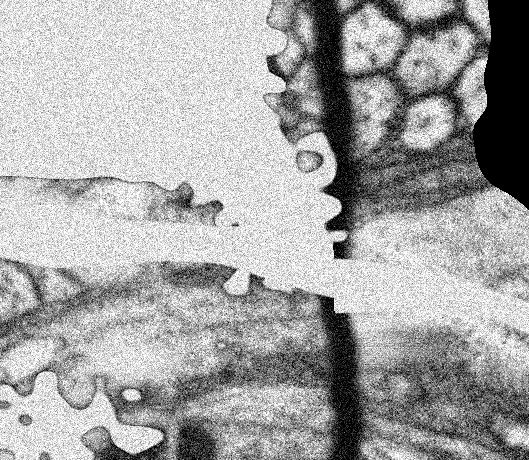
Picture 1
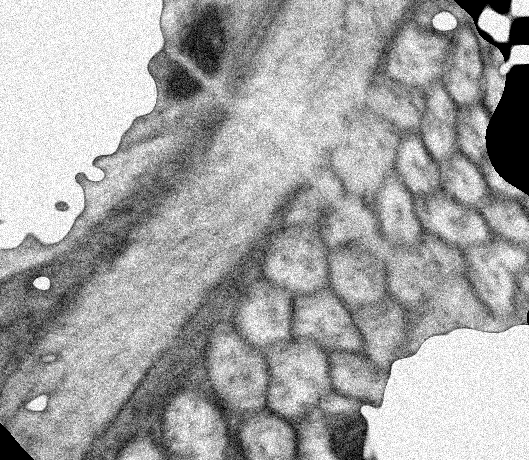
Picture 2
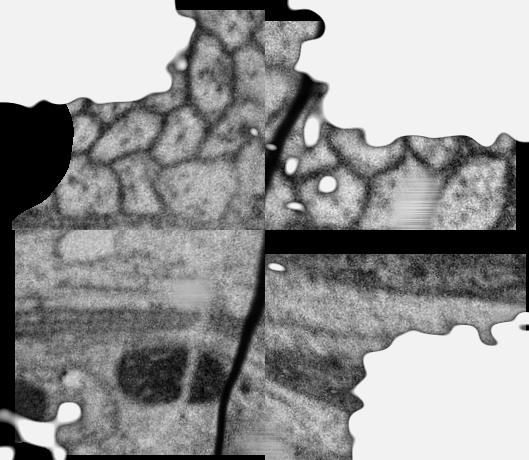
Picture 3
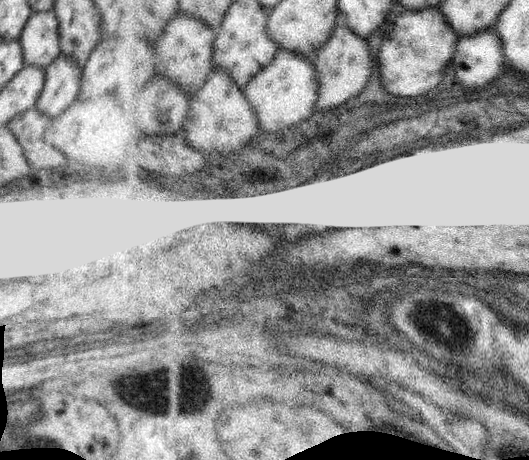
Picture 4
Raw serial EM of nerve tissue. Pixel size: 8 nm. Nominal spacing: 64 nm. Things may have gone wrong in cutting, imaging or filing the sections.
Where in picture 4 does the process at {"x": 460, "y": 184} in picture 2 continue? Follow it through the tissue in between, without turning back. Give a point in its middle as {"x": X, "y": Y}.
{"x": 41, "y": 43}

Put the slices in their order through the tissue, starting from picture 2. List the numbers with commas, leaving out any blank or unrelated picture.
2, 3, 1, 4

